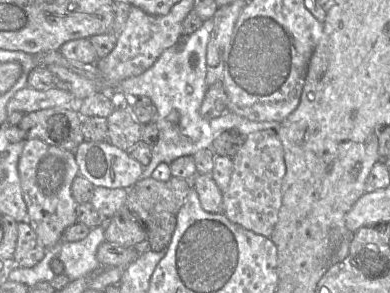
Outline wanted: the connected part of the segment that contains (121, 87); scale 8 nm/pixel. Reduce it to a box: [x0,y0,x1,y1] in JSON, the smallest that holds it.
[118,20,280,178]

